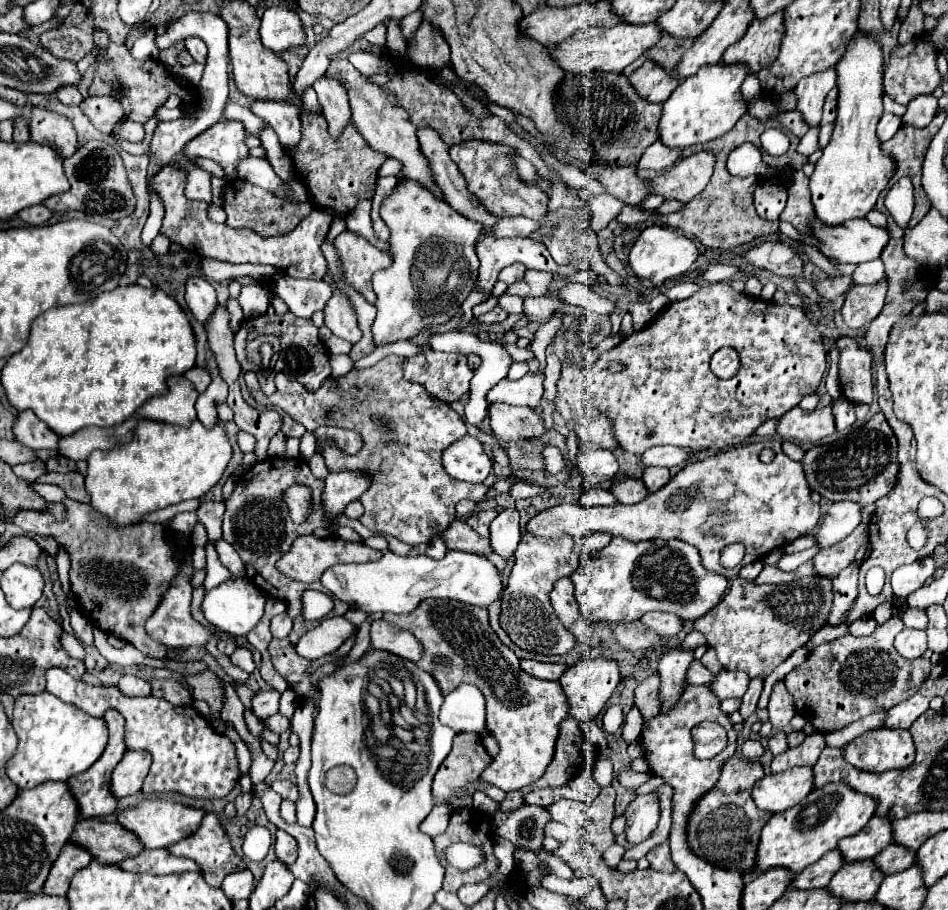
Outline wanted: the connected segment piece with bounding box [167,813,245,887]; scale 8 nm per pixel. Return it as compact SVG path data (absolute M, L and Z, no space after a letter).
M207 813L207 815L203 817L199 829L197 829L193 835L189 835L189 837L181 839L179 843L167 847L167 851L169 851L171 855L175 855L175 857L193 859L193 861L199 865L203 879L205 879L211 887L221 887L223 879L225 879L229 873L233 873L233 871L243 871L243 869L245 869L245 861L231 849L229 837L225 835L217 813Z

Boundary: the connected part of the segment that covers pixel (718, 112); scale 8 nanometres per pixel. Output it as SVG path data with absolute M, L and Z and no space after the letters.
M713 65L713 69L701 69L697 77L687 77L663 103L663 115L659 119L659 141L671 149L685 149L689 145L713 141L727 131L747 113L747 101L741 95L741 83L747 77L743 65Z

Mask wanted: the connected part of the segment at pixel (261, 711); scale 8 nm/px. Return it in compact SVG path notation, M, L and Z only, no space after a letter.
M261 691L251 699L253 713L257 717L269 717L279 711L279 693L277 691Z

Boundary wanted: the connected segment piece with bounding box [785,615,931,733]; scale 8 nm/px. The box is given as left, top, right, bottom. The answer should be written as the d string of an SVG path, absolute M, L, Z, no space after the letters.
M893 615L867 637L845 635L811 649L807 661L785 677L797 715L809 721L819 733L829 733L843 729L865 715L887 711L915 695L921 683L929 677L931 663L923 657L917 661L905 661L905 657L895 651L893 639L901 629L903 621Z

